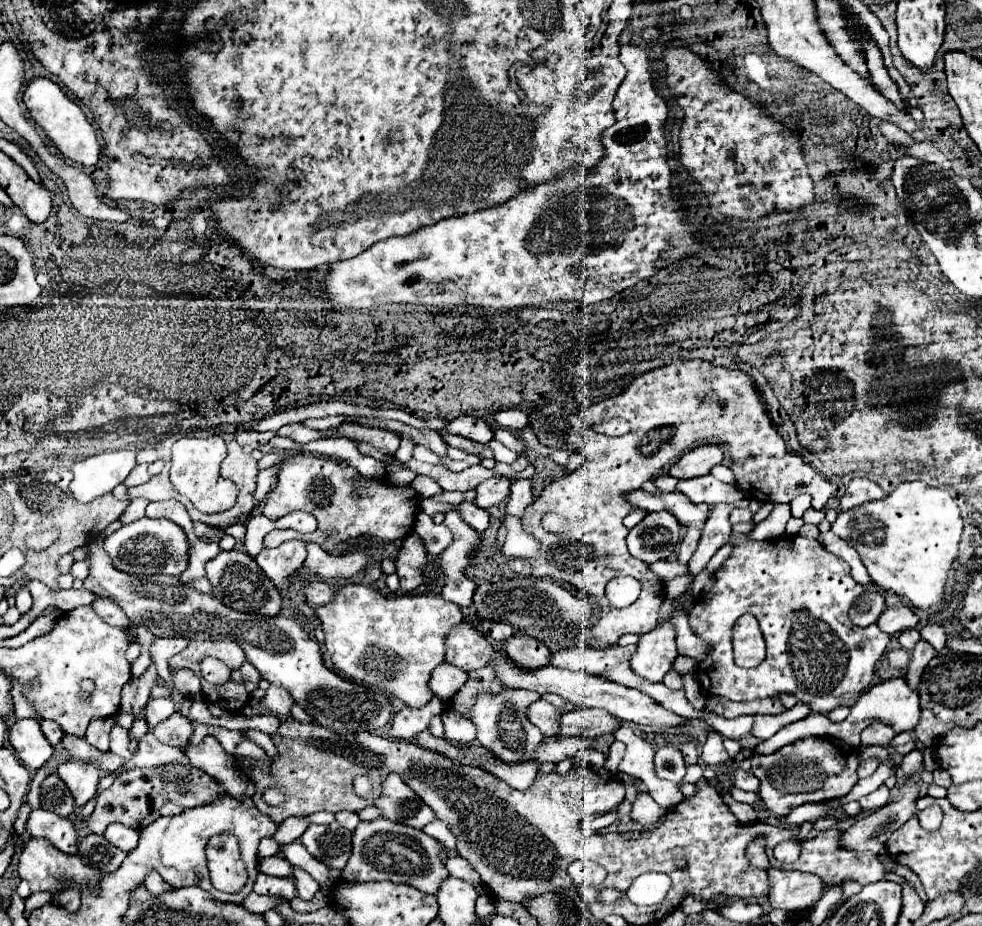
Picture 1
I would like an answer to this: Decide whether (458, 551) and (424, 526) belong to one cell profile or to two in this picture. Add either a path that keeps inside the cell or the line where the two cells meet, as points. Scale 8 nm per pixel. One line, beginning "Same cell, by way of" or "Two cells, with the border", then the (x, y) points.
Two cells, with the border (436, 559), (453, 541), (453, 533), (444, 523)

